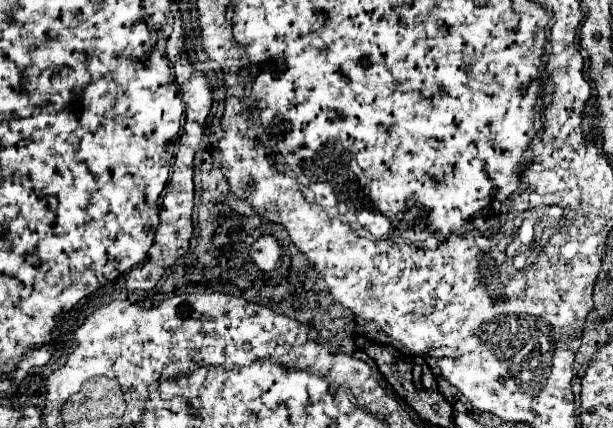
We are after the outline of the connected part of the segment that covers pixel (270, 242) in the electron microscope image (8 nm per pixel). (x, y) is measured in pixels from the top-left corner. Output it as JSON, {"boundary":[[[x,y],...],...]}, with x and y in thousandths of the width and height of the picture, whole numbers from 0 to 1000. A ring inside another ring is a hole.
{"boundary":[[[426,551],[413,575],[409,575],[409,607],[413,617],[429,631],[429,636],[439,636],[449,626],[452,607],[458,598],[458,584],[455,584],[455,565],[442,551]]]}

